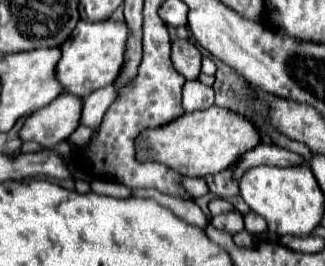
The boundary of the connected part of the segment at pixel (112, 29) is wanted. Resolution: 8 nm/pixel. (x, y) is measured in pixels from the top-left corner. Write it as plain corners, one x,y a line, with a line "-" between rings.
79,20
73,34
61,44
63,56
57,64
57,80
63,82
67,92
71,92
79,98
85,98
87,94
91,94
103,86
115,84
115,80
121,74
123,62
125,62
127,38
129,38
129,28
125,22

